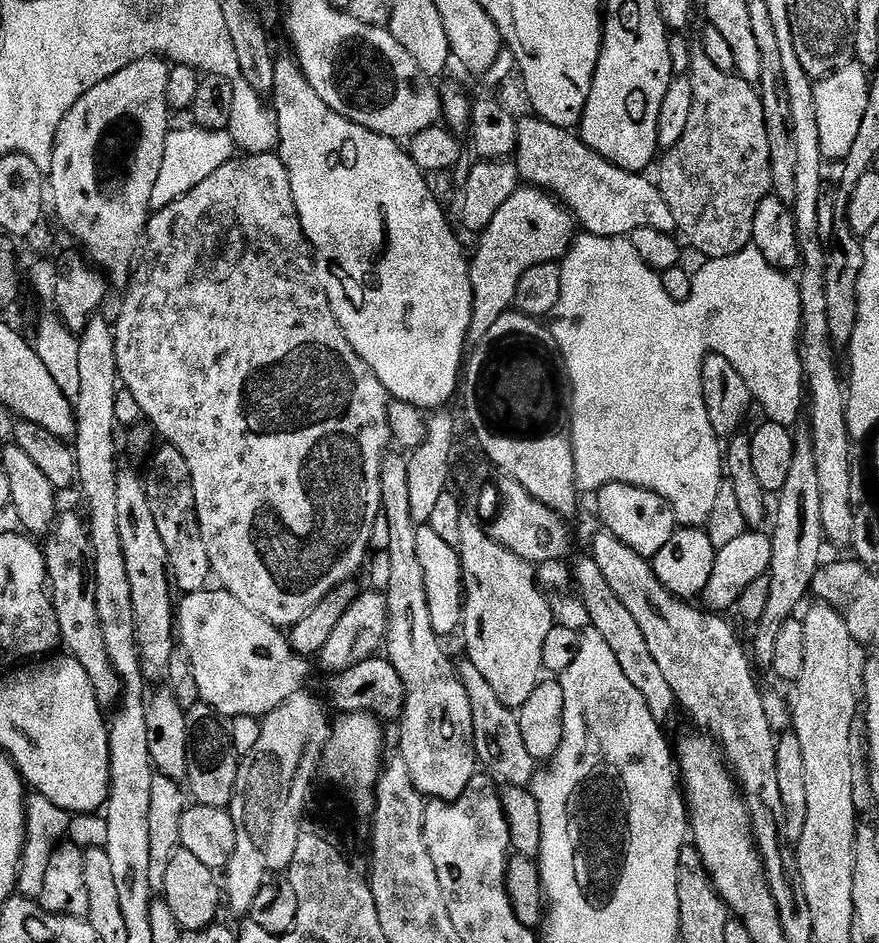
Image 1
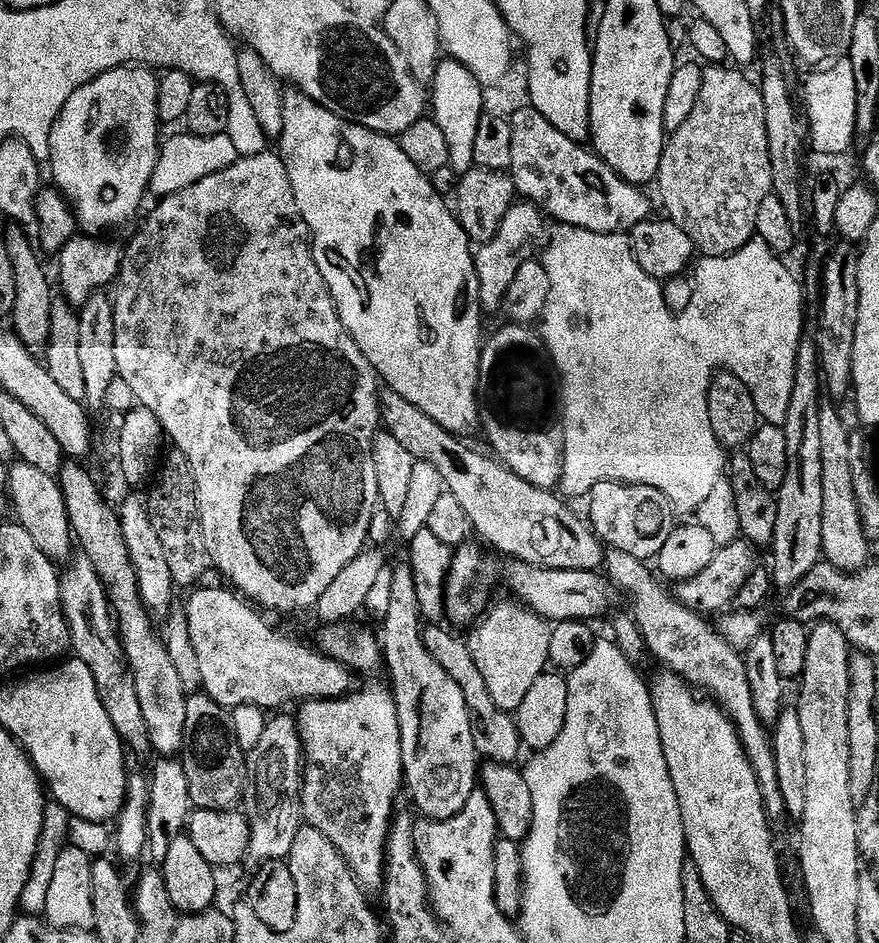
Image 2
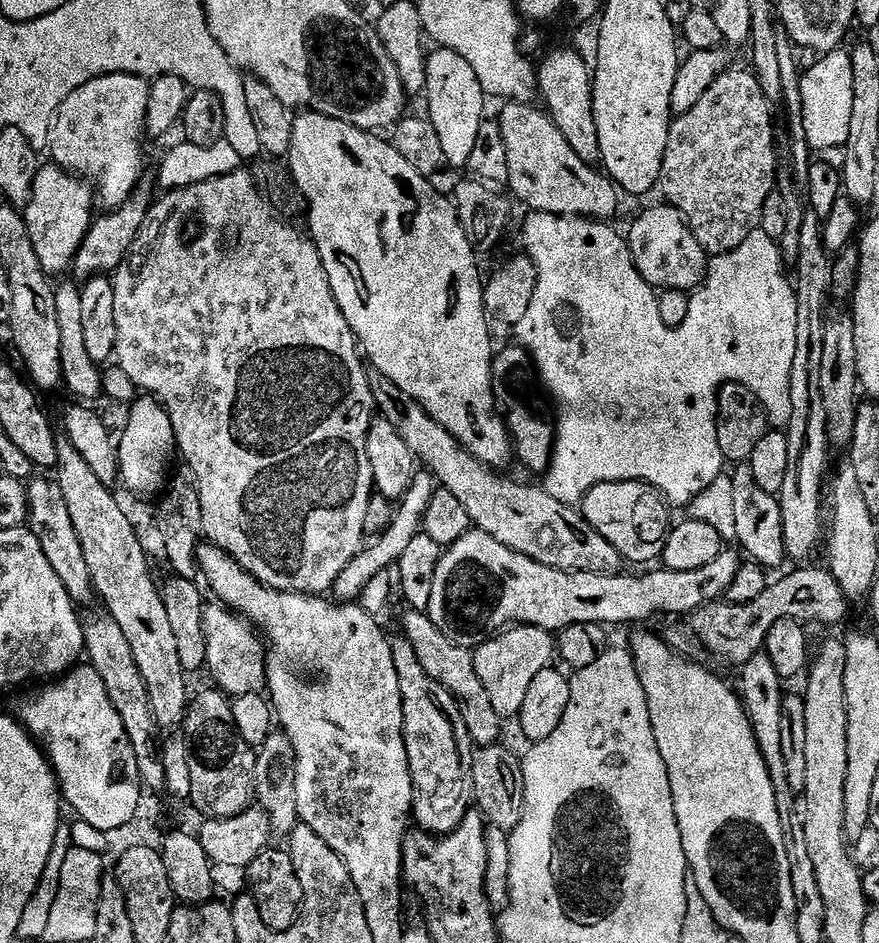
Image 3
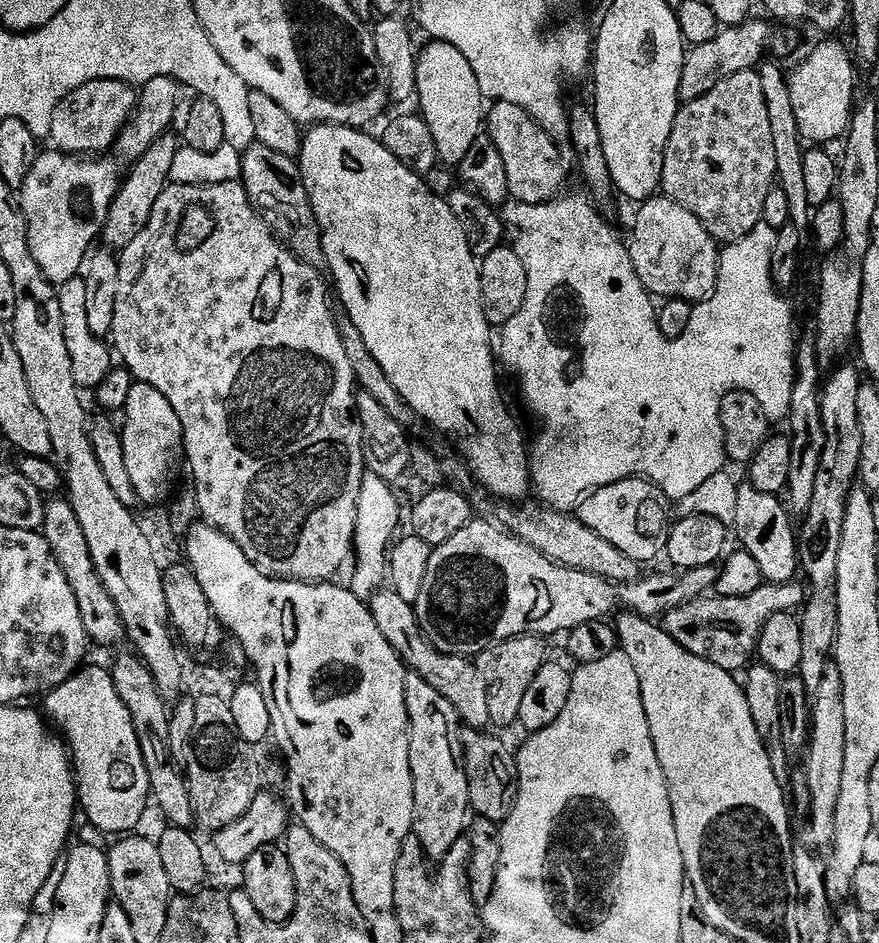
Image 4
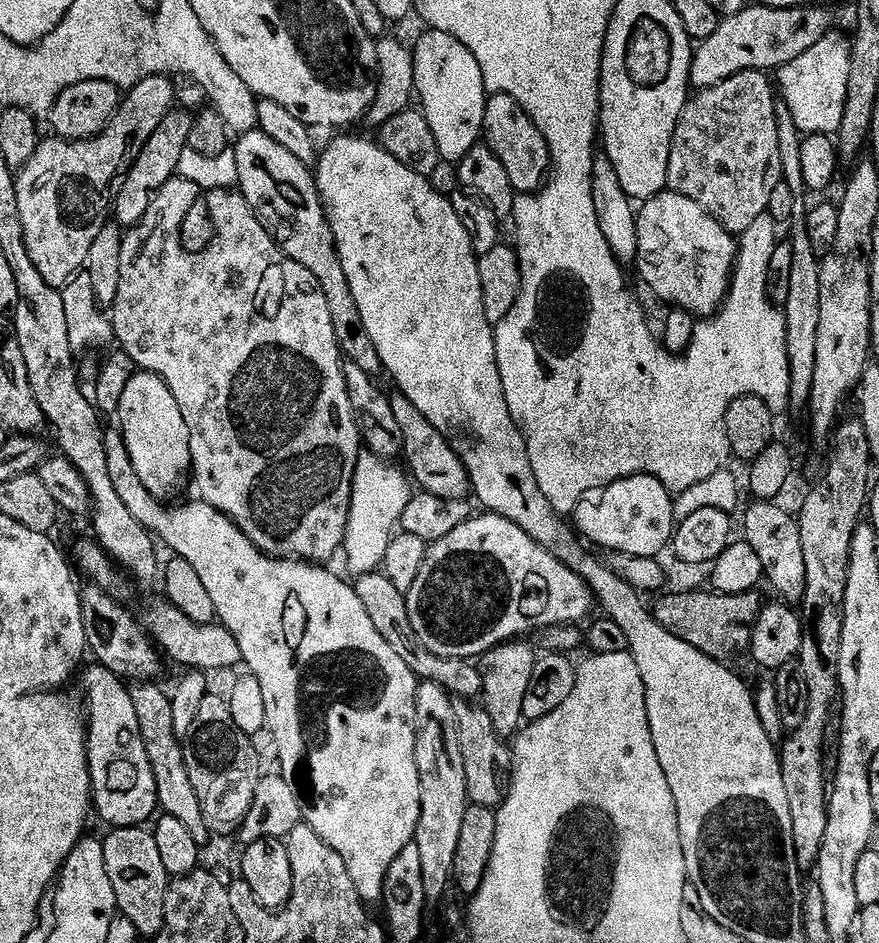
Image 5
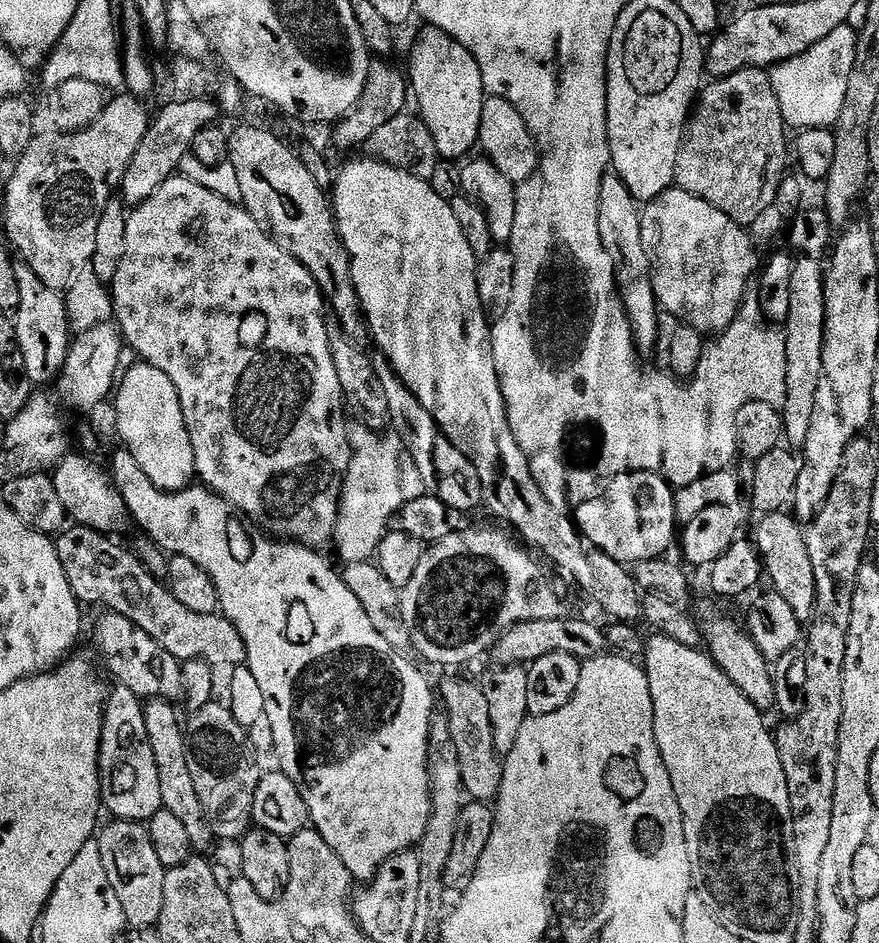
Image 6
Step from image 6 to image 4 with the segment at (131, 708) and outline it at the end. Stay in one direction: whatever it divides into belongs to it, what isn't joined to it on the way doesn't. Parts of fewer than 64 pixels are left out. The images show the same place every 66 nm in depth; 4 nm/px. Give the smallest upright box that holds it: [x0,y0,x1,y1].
[43,667,150,834]

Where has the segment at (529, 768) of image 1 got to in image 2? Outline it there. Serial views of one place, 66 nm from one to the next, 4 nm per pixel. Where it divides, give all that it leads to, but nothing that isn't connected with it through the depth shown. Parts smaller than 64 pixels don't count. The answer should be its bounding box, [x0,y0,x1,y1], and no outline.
[425,622,522,765]

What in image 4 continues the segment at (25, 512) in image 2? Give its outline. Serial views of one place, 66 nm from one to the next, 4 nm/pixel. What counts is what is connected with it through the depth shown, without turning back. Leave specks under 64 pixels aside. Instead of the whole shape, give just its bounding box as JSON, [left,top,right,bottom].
[42,498,126,645]

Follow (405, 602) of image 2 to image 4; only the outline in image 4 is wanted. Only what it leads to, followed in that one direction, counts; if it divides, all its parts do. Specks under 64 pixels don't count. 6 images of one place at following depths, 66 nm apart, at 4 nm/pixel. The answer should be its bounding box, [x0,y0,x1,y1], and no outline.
[406,674,470,862]

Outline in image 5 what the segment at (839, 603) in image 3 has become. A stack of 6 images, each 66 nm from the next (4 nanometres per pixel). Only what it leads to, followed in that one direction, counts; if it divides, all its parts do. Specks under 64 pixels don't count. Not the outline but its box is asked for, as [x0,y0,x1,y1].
[654,590,762,662]

